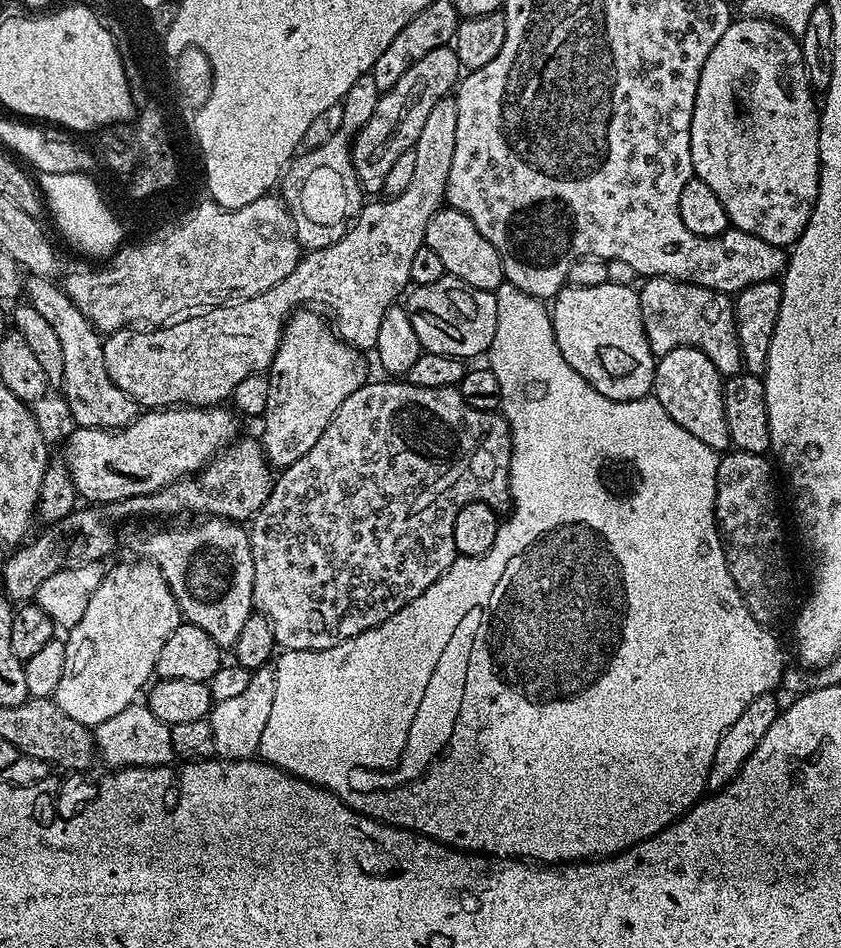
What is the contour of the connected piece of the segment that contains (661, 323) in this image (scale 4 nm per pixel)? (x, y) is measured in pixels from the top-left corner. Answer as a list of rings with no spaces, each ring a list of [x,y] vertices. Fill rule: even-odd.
[[[648,278],[639,289],[640,305],[648,329],[648,340],[652,343],[652,353],[657,358],[675,348],[700,348],[710,362],[720,371],[721,377],[735,376],[741,371],[740,339],[736,333],[736,309],[734,300],[727,292],[716,292],[713,288],[703,288],[697,284],[685,284],[683,280]]]

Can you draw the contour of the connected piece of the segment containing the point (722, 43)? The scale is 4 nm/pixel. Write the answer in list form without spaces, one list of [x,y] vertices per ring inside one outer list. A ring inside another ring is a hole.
[[[761,16],[736,18],[726,30],[726,34],[718,38],[718,46],[710,50],[710,58],[706,58],[706,66],[702,66],[698,94],[694,102],[694,118],[690,122],[690,154],[695,179],[706,182],[706,186],[710,186],[714,194],[718,194],[718,202],[722,202],[731,227],[754,234],[782,249],[795,245],[800,239],[800,235],[806,230],[812,208],[820,193],[820,113],[817,97],[815,100],[812,95],[814,95],[812,80],[808,77],[799,39],[774,20],[764,20]]]

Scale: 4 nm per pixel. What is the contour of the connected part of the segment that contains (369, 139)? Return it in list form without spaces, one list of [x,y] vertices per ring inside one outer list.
[[[455,47],[430,50],[426,58],[418,58],[418,62],[414,62],[414,66],[410,66],[410,70],[406,70],[398,82],[394,82],[389,92],[381,95],[374,114],[370,114],[370,122],[362,125],[351,146],[354,170],[365,193],[376,194],[383,189],[390,166],[394,166],[402,154],[415,148],[430,110],[434,110],[440,99],[457,87],[461,76],[462,69]]]

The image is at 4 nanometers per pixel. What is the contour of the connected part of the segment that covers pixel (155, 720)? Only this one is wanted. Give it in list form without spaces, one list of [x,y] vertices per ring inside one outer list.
[[[133,702],[122,714],[114,714],[106,722],[95,725],[94,748],[113,769],[122,768],[162,768],[173,763],[176,751],[172,745],[172,730],[143,703]]]

